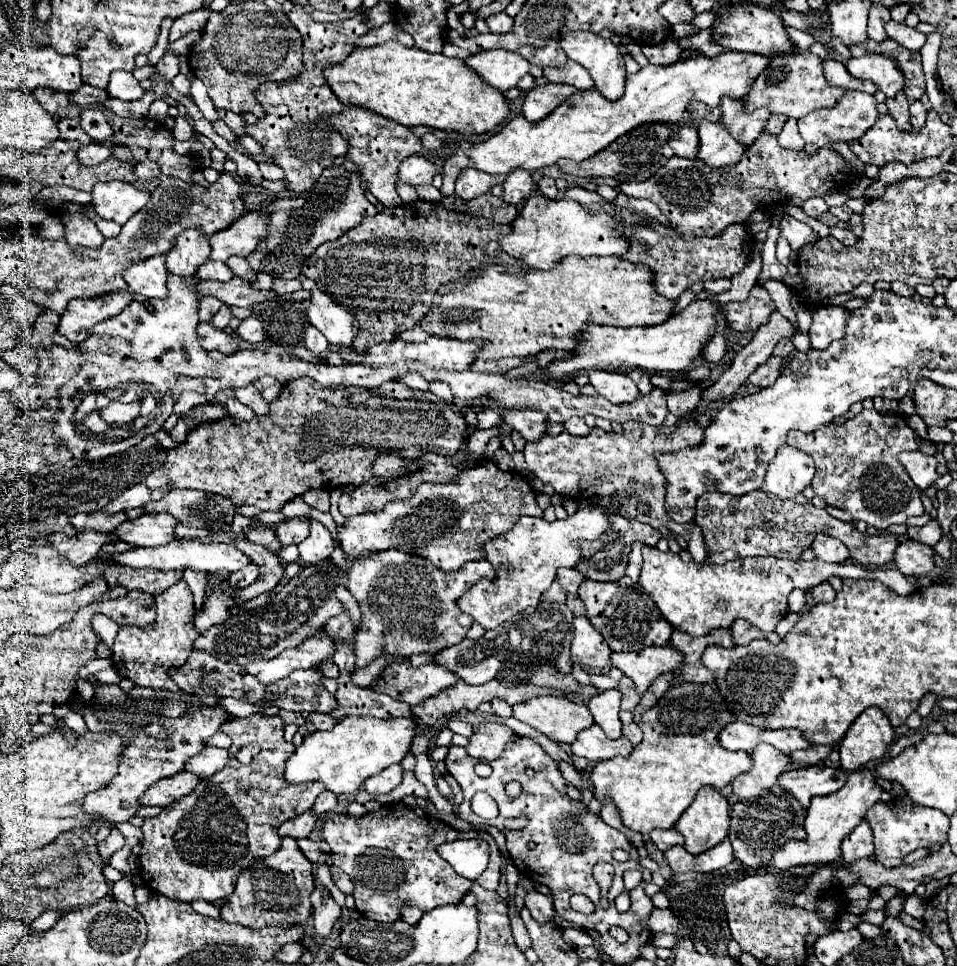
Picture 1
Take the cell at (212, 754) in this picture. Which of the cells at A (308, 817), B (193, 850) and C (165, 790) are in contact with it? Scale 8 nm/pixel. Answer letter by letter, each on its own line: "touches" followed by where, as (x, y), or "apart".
A: apart
B: touches (221, 767)
C: touches (191, 773)

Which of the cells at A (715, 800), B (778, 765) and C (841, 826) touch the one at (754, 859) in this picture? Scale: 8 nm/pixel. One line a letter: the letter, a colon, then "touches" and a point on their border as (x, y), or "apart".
A: touches (729, 822)
B: touches (758, 795)
C: touches (793, 839)

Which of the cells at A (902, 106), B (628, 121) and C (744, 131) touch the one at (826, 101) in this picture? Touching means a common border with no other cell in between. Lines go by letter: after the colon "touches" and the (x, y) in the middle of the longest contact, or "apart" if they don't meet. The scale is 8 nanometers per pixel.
A: apart
B: touches (763, 71)
C: touches (766, 109)

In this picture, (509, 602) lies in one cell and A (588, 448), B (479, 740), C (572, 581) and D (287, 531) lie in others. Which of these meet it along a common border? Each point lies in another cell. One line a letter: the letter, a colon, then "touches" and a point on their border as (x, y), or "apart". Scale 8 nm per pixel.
A: touches (620, 506)
B: apart
C: touches (563, 567)
D: apart

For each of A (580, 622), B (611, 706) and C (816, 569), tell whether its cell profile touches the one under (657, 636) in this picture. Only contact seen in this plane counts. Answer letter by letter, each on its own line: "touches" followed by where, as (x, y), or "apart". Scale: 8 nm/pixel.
A: touches (599, 632)
B: apart
C: touches (655, 604)

